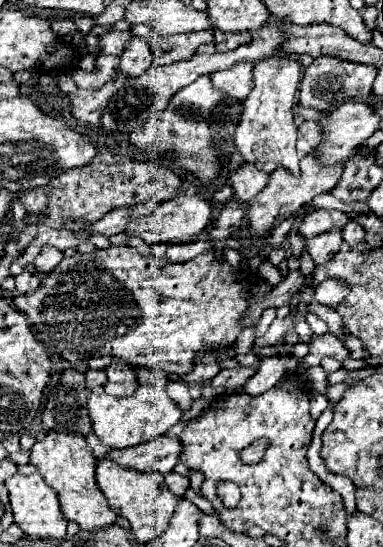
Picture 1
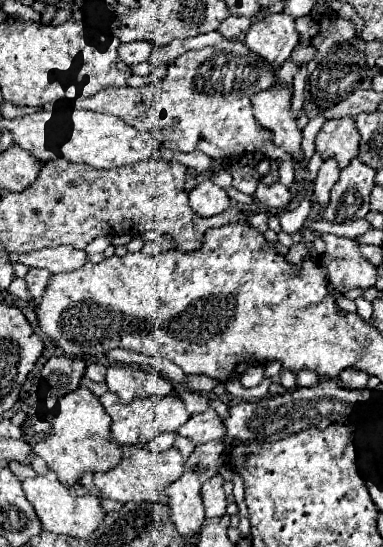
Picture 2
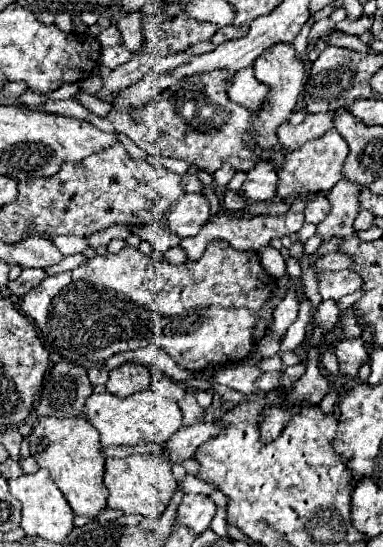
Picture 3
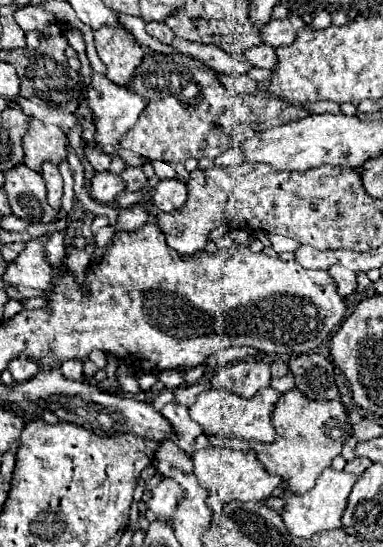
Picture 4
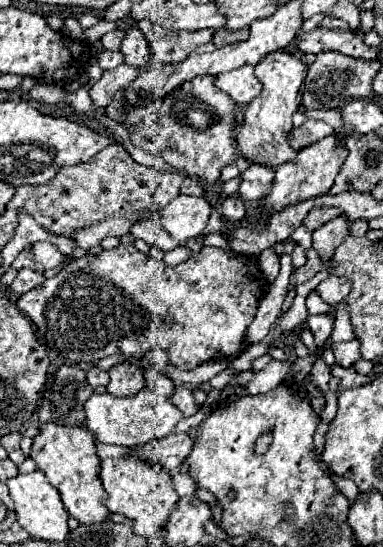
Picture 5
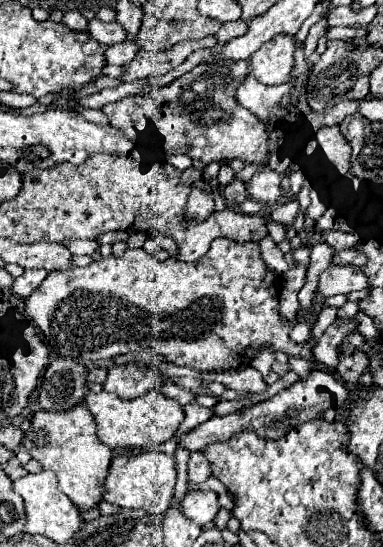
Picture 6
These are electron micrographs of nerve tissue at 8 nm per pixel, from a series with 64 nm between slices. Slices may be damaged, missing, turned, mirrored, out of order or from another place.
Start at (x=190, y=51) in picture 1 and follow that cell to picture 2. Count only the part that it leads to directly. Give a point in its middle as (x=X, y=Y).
(x=182, y=1)

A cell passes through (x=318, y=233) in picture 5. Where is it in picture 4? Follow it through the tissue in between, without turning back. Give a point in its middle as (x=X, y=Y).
(x=26, y=191)

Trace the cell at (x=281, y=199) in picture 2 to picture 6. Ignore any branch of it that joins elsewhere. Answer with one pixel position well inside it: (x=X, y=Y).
(x=266, y=187)

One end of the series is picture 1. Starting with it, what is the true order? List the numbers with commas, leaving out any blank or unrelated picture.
1, 5, 3, 6, 4, 2

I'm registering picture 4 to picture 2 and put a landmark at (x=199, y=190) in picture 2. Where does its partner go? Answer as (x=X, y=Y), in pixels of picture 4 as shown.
(x=176, y=186)

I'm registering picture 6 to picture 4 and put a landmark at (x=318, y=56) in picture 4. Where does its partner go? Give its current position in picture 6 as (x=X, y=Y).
(x=71, y=52)

